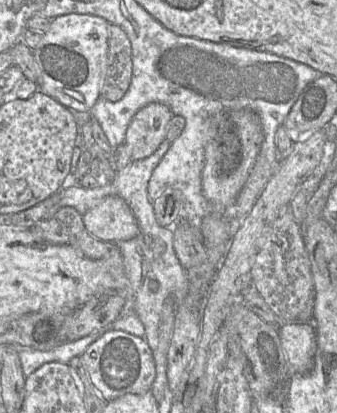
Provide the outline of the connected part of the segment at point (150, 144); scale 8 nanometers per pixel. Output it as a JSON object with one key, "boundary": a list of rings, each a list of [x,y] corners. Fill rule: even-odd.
{"boundary":[[[150,103],[141,108],[131,120],[125,137],[132,160],[152,155],[166,138],[173,114],[162,103]]]}

